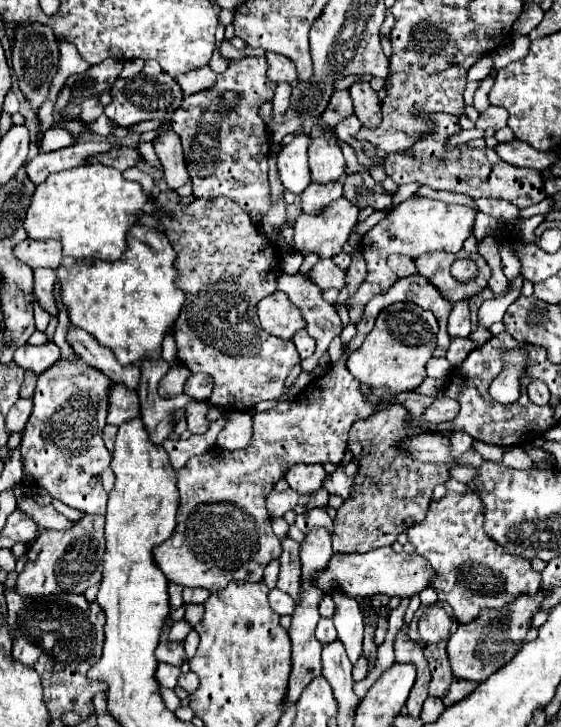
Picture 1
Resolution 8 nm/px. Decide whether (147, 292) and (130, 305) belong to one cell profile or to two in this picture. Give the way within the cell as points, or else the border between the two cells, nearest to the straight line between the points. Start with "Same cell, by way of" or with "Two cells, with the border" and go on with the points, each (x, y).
Same cell, by way of (141, 303)

